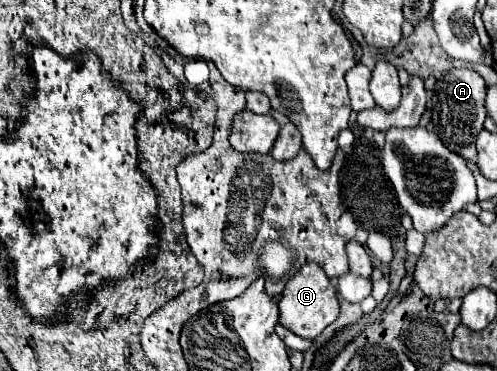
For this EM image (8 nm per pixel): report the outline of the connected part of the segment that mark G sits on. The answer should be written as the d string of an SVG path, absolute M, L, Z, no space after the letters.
M307 262L283 290L283 296L279 300L279 324L301 338L315 340L325 330L325 326L329 326L337 316L339 316L337 288L317 262Z

